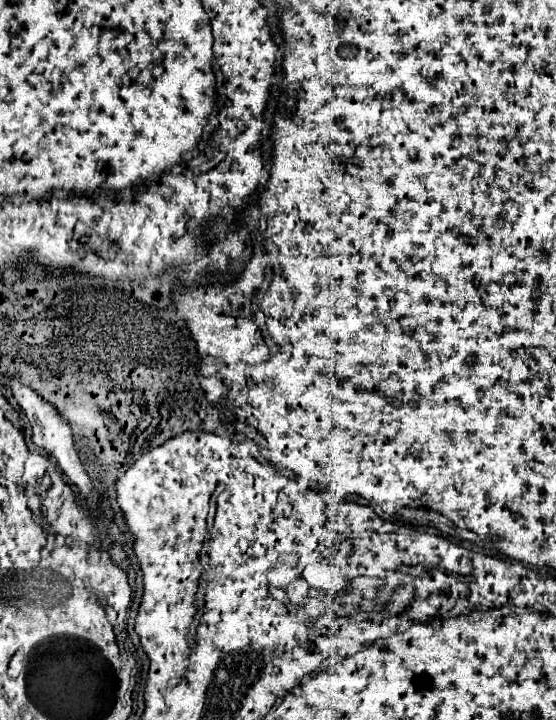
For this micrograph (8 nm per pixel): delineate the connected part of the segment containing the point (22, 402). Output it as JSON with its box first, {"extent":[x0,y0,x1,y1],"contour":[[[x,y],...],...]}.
{"extent":[11,380,93,498],"contour":[[[11,380],[11,390],[13,390],[13,398],[17,400],[17,404],[21,406],[21,410],[25,412],[25,416],[31,422],[35,446],[43,448],[49,456],[53,456],[57,460],[61,472],[67,476],[67,480],[79,488],[81,498],[87,498],[93,492],[93,484],[91,484],[91,478],[85,472],[85,468],[83,468],[83,464],[81,464],[81,460],[77,456],[77,450],[75,450],[75,444],[73,444],[73,436],[71,436],[71,428],[69,428],[67,420],[63,420],[49,402],[39,398],[31,388],[23,386],[19,380]]]}

